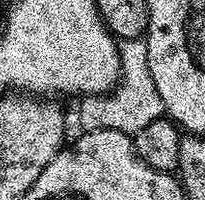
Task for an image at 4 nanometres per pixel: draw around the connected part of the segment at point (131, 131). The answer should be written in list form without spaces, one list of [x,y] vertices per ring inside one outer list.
[[[144,38],[127,39],[120,44],[121,48],[121,73],[124,85],[118,86],[112,93],[103,95],[86,96],[80,103],[79,123],[81,129],[86,131],[98,131],[99,129],[115,129],[125,135],[132,136],[143,129],[147,121],[155,121],[162,114],[163,108],[156,98],[150,97],[146,103],[145,91],[141,87],[148,88],[149,67],[147,65],[147,45]]]

